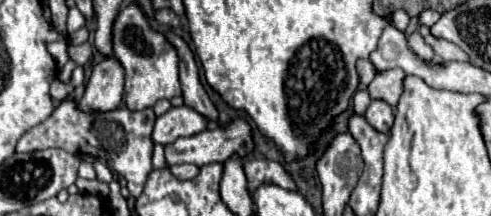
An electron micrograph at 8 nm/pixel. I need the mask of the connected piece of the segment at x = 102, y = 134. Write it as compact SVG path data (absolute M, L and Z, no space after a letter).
M72 100L60 102L58 108L46 118L42 124L30 128L16 146L16 152L34 152L44 148L60 148L72 154L94 154L104 156L110 170L116 170L122 178L128 182L128 190L134 198L138 198L144 190L146 178L152 172L152 148L154 142L150 142L150 130L154 126L154 112L152 108L140 110L134 114L128 108L116 108L112 112L98 112L98 114L86 114L82 112Z

